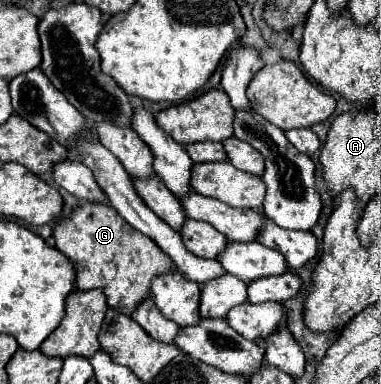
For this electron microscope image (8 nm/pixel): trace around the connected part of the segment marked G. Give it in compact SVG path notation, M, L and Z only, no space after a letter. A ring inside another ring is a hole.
M108 203L78 205L70 217L62 217L52 233L56 249L70 259L76 269L76 287L80 291L102 287L108 307L132 315L136 303L150 295L150 281L172 269L172 259L144 233L128 227Z

